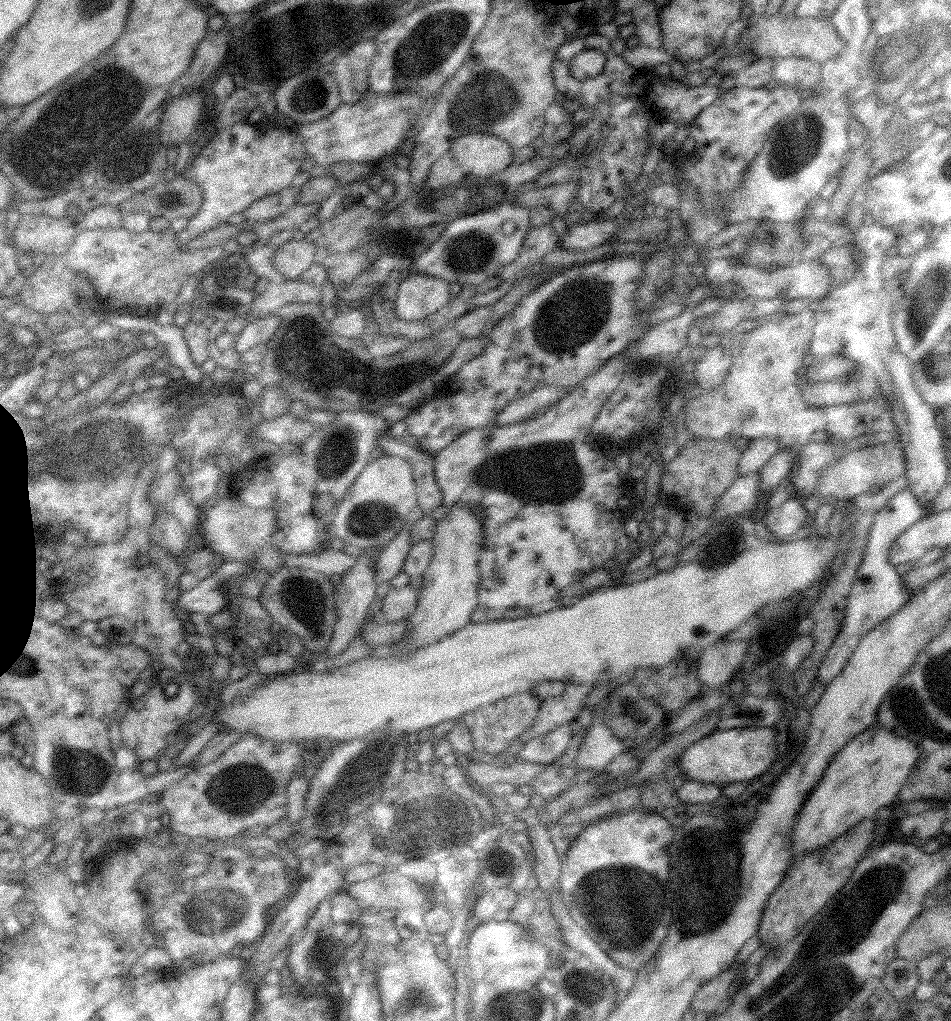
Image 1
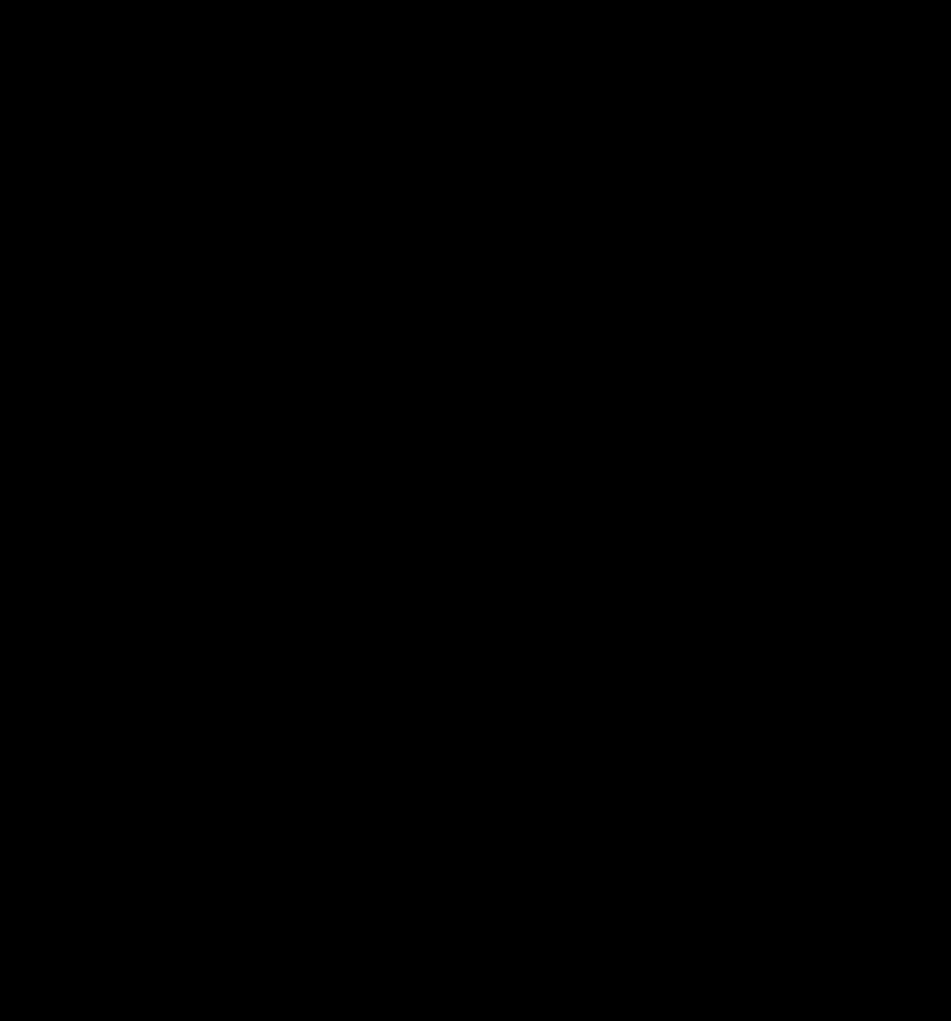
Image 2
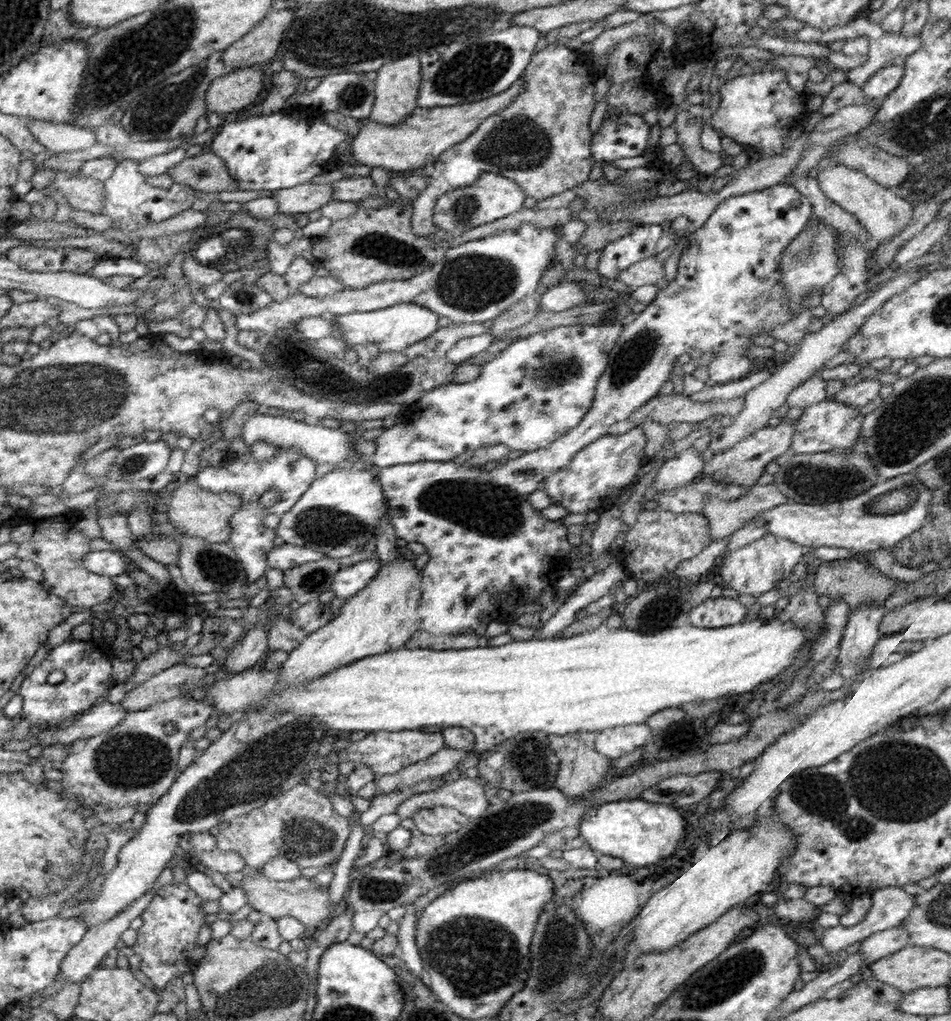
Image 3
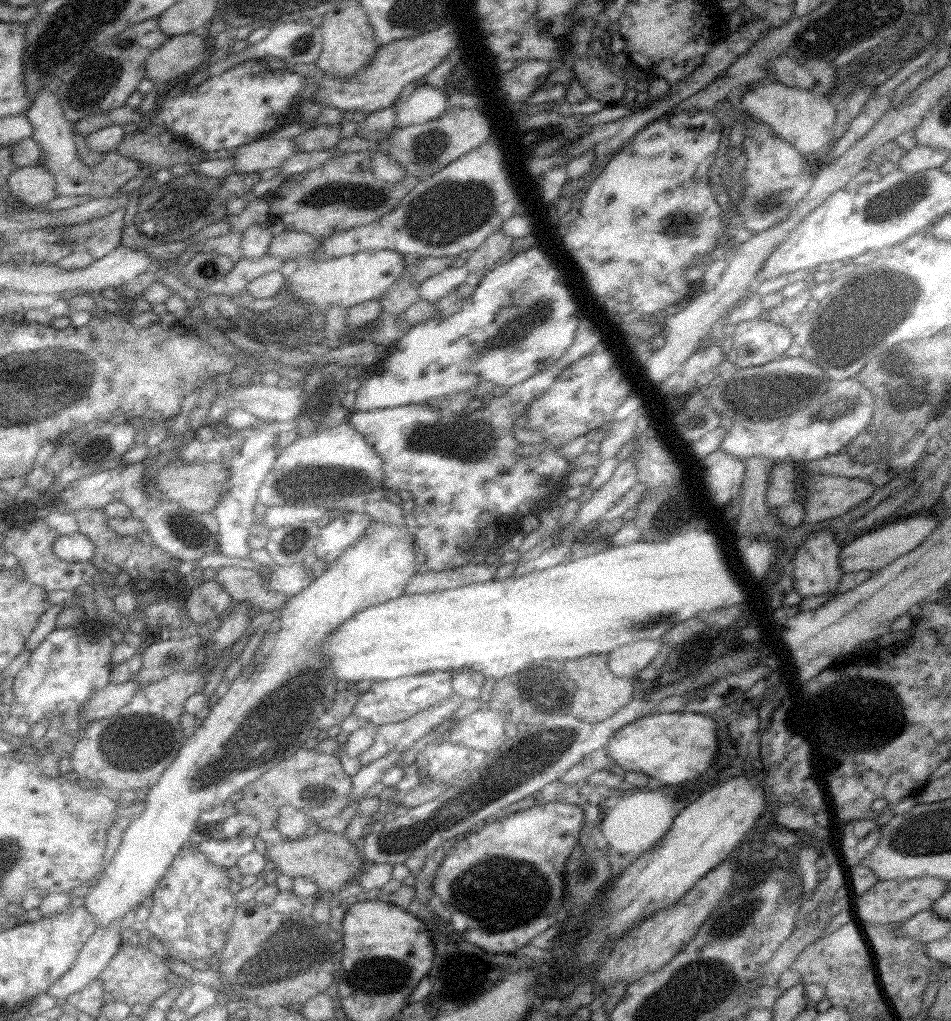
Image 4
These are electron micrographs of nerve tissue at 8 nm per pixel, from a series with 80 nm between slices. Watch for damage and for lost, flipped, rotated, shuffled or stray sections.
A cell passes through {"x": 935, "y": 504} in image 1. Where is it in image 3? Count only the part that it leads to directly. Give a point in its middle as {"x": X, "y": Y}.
{"x": 904, "y": 618}

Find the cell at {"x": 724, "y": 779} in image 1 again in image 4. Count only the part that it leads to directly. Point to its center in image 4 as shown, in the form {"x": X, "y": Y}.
{"x": 673, "y": 748}

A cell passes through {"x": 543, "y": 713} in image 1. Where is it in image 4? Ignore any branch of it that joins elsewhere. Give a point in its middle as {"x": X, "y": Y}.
{"x": 401, "y": 736}

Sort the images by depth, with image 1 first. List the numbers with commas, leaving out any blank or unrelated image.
1, 3, 4

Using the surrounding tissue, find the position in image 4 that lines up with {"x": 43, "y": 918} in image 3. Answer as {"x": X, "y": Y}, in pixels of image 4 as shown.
{"x": 62, "y": 906}

